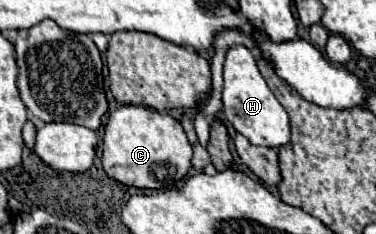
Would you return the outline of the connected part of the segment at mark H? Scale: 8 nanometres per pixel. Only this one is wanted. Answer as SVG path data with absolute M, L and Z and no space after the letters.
M231 46L223 66L223 112L235 132L243 134L255 146L281 148L289 142L289 116L259 74L253 54L245 46Z

